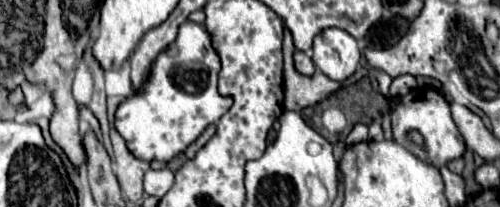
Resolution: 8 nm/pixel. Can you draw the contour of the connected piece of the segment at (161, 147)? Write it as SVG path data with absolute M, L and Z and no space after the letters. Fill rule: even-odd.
M191 20L183 22L179 26L177 38L153 60L151 72L145 80L145 84L139 90L133 90L131 96L127 96L115 112L115 130L121 134L121 138L127 144L127 150L139 158L139 160L161 160L169 162L177 154L185 152L185 148L199 138L199 134L209 126L215 124L227 108L231 108L233 98L221 96L217 92L217 74L219 74L219 56L215 56L215 48L211 44L211 36L207 36L205 26L195 24Z

